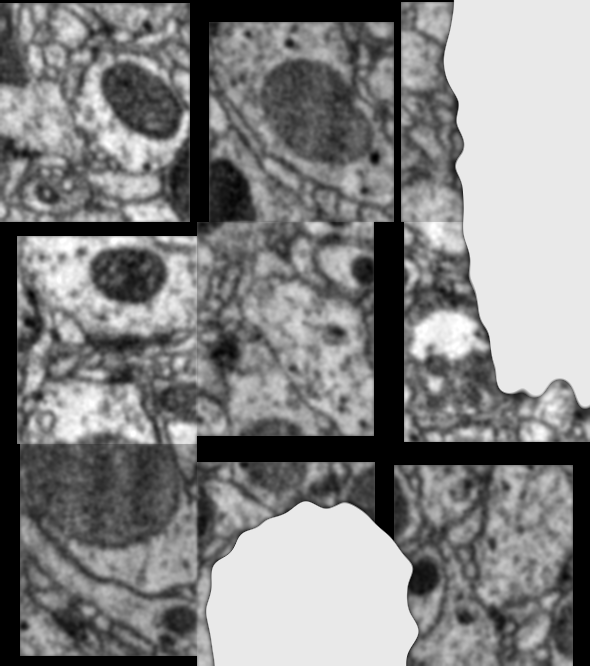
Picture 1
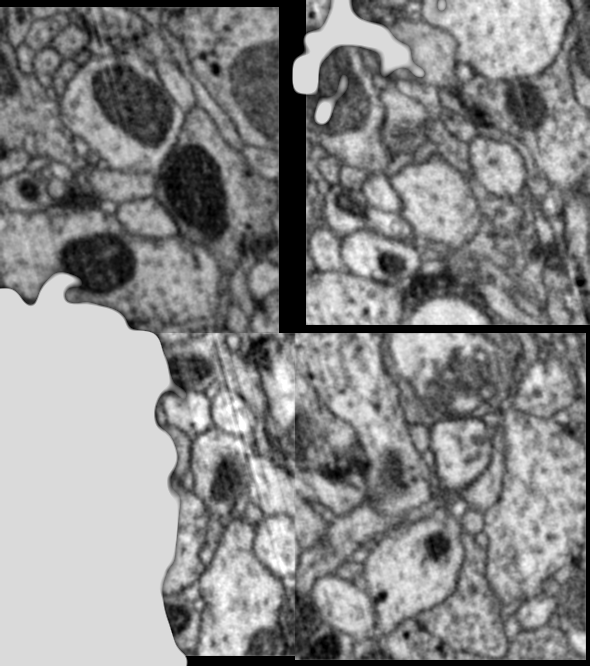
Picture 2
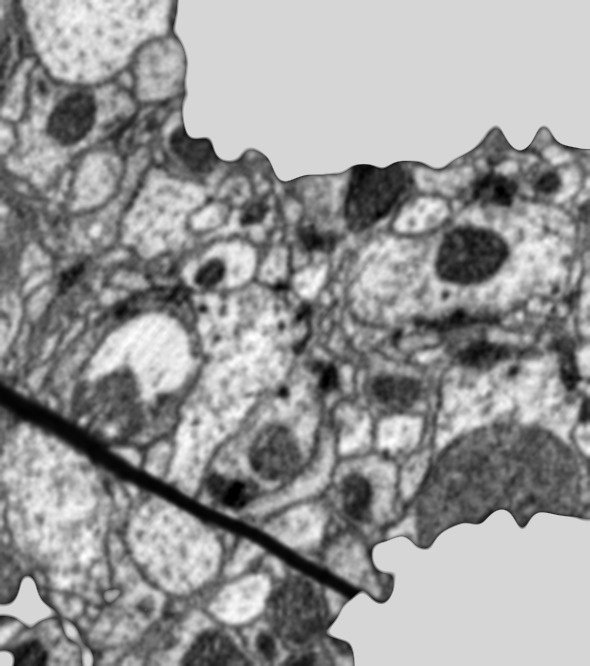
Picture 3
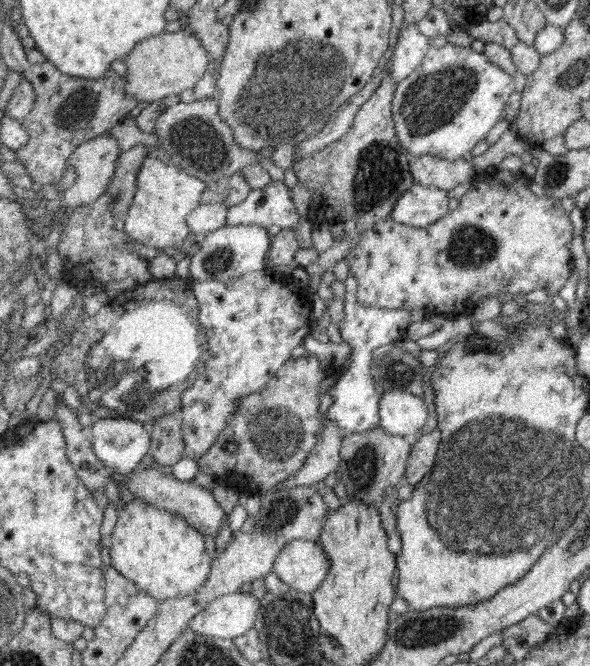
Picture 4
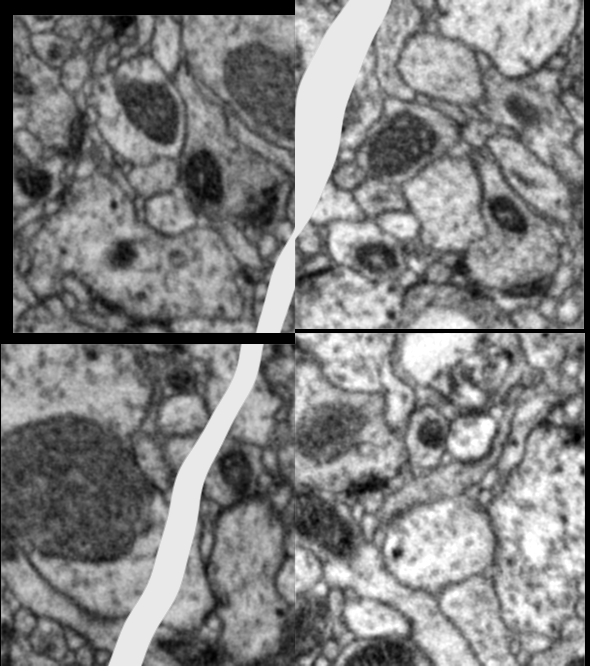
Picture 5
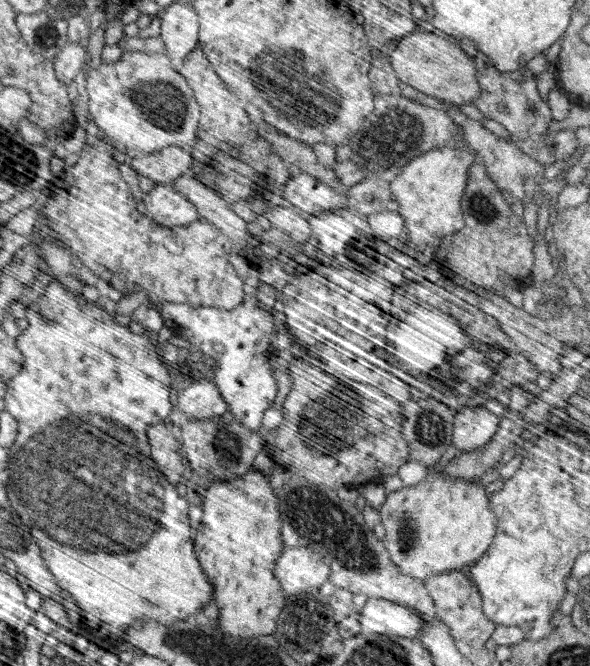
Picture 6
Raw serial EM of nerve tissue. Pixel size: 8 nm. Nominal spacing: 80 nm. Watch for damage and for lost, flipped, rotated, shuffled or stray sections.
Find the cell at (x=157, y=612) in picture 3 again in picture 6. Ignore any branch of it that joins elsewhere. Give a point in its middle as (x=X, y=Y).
(x=458, y=602)

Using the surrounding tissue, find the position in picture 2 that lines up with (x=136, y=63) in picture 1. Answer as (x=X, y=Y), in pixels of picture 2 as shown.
(x=127, y=68)

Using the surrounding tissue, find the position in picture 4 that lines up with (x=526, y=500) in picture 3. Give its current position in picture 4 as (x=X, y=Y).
(x=532, y=488)

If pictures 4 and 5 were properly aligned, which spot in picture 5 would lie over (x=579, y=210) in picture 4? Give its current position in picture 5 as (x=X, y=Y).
(x=17, y=222)

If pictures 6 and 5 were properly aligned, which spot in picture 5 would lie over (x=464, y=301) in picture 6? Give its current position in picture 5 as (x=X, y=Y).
(x=480, y=305)

